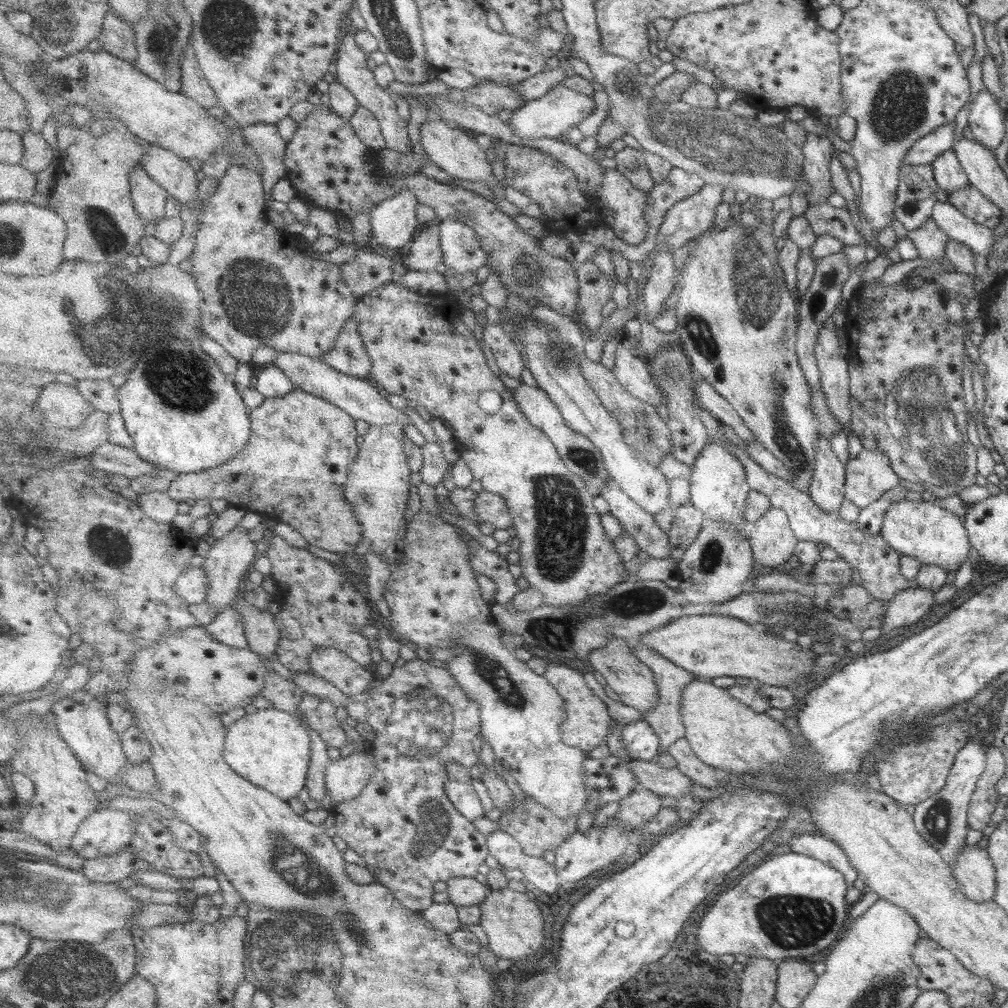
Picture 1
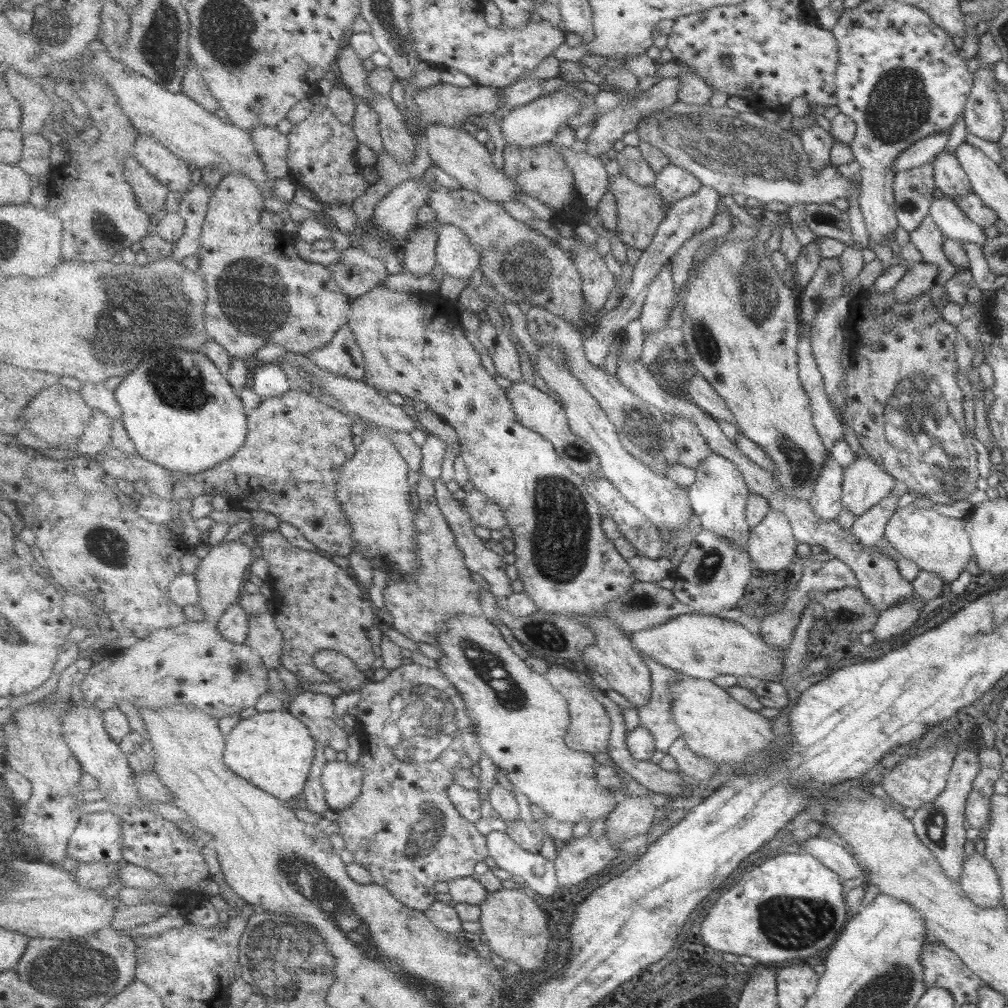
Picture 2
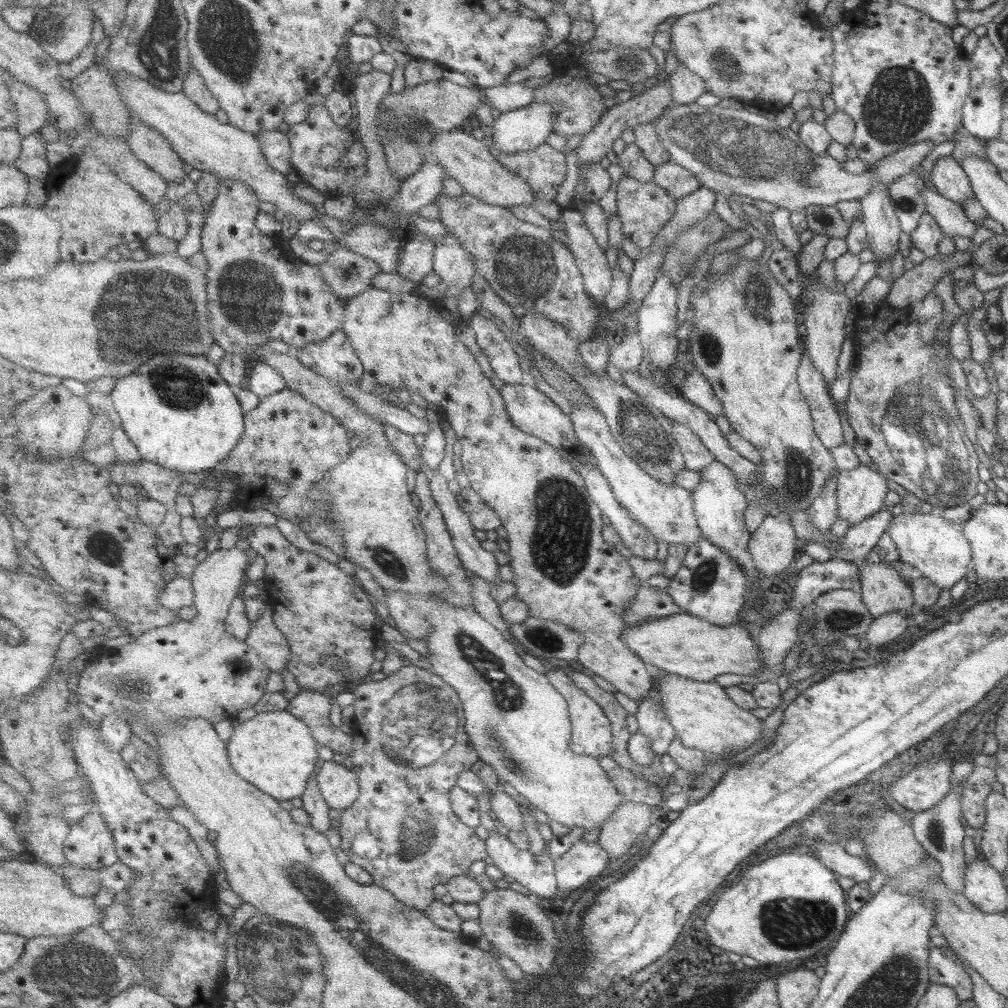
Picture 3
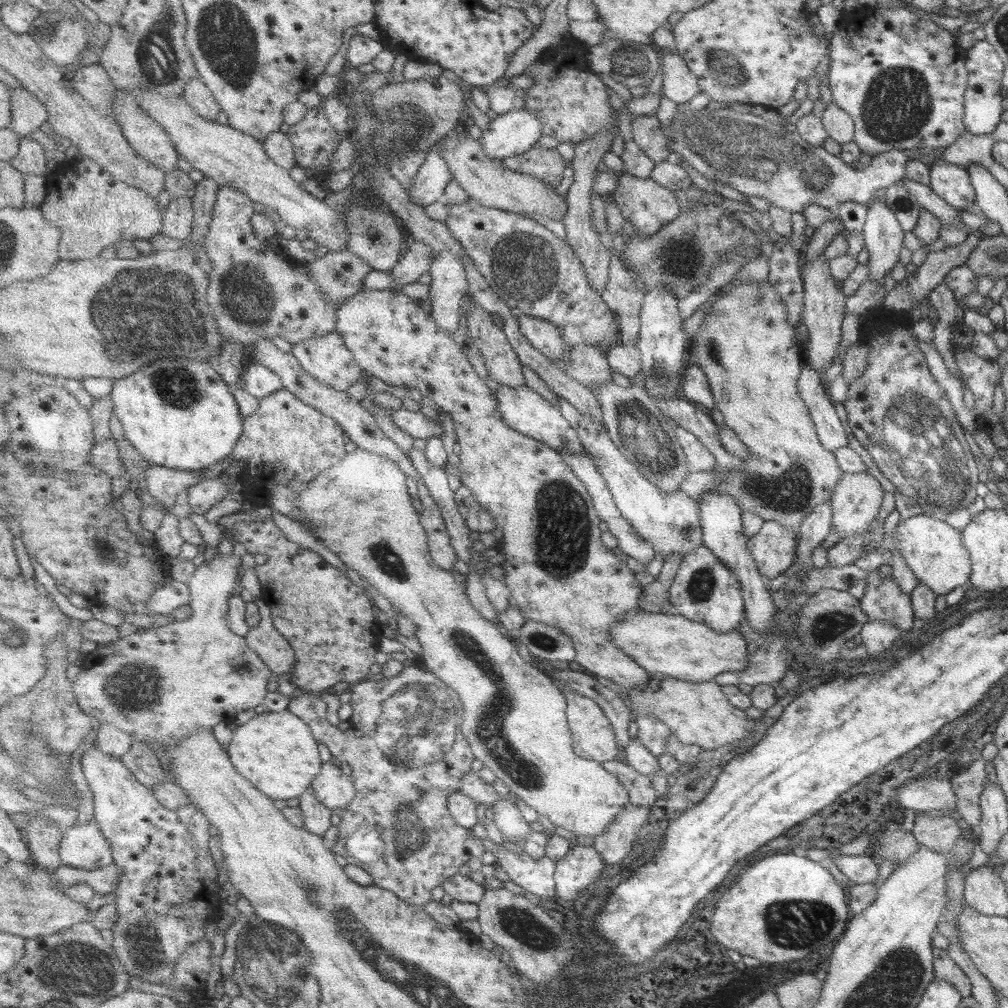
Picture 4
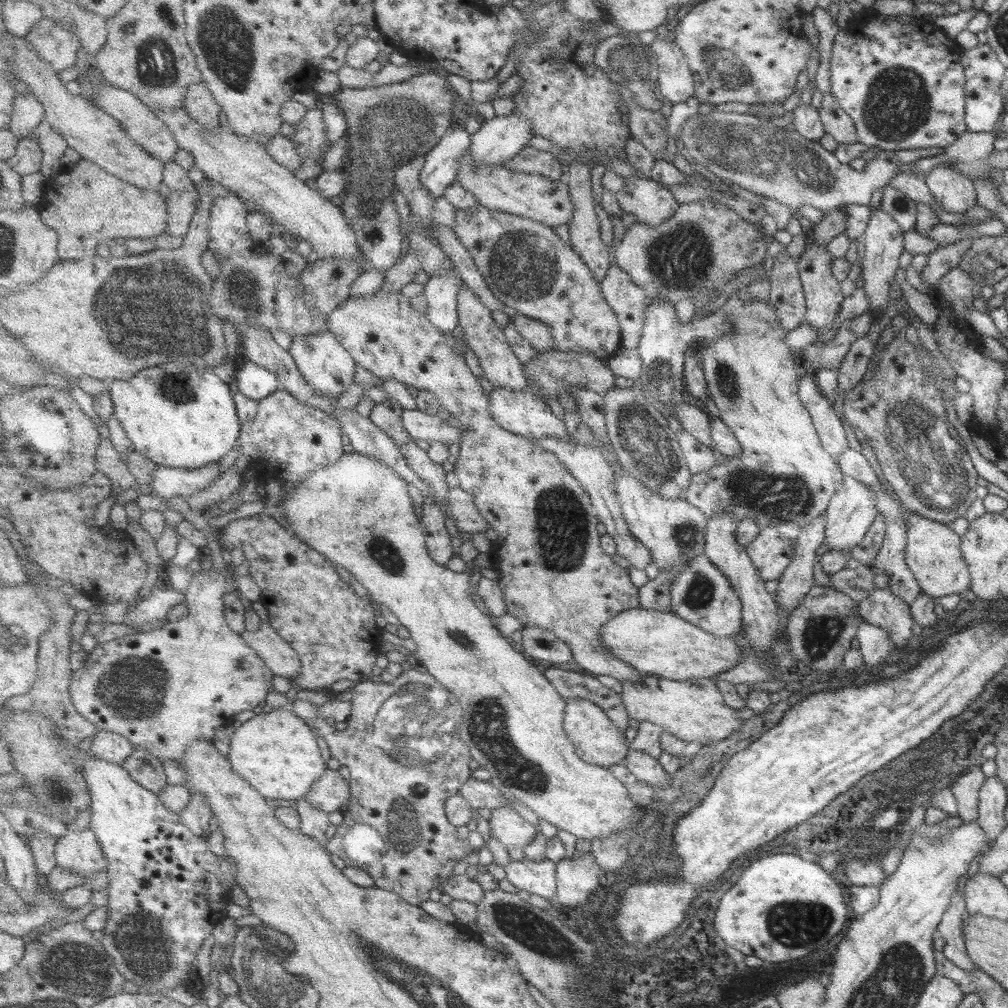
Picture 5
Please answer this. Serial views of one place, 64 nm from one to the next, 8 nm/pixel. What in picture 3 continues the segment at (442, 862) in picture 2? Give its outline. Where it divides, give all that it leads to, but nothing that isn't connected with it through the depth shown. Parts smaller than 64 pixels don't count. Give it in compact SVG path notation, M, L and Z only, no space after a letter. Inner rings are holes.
M413 665L387 675L383 680L367 679L366 683L359 685L353 692L357 710L353 719L362 732L361 736L348 735L342 728L332 724L330 716L333 707L331 696L327 692L305 690L290 701L287 709L311 726L321 745L329 746L335 753L353 757L354 770L359 774L362 788L359 800L341 814L341 835L348 838L372 832L378 840L382 840L382 856L376 860L364 860L352 850L350 862L358 863L369 870L378 886L391 890L402 902L426 912L438 898L438 895L434 894L436 886L447 884L454 877L467 875L476 860L488 858L488 846L486 840L476 834L476 828L468 826L456 814L451 802L451 792L459 786L460 774L470 770L478 760L482 760L476 746L472 744L471 736L466 736L468 730L464 730L464 724L460 728L460 734L464 736L448 752L446 760L428 766L428 778L426 768L410 768L406 764L398 764L382 748L382 734L378 731L386 728L386 720L390 714L386 702L392 700L396 692L400 692L404 686L416 682L428 682L446 688L454 704L458 704L460 714L464 714L465 708L462 706L465 704L460 700L461 694L454 690L451 683L434 671Z

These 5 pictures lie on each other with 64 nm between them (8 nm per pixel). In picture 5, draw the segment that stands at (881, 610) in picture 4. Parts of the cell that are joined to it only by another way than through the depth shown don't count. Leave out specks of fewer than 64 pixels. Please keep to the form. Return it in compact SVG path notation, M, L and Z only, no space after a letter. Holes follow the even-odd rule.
M887 588L874 590L868 599L858 604L858 608L859 616L862 616L862 619L868 624L882 628L888 634L888 638L895 648L904 648L908 644L908 640L912 638L914 620L910 608L908 604L904 604L897 597L894 597Z

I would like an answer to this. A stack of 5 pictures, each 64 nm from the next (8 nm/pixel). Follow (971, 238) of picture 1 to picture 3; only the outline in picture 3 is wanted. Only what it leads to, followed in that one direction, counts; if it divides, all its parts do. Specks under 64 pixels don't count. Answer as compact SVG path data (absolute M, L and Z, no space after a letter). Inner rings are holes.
M926 187L919 190L919 196L926 204L926 211L934 217L945 235L972 238L976 231L976 224L966 216L961 205L954 204L952 200Z

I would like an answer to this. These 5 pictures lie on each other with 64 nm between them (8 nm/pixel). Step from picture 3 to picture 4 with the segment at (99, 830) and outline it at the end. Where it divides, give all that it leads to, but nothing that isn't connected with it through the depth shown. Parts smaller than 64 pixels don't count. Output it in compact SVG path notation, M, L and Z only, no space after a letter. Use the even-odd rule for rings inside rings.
M94 819L87 825L67 828L60 852L64 865L88 871L106 868L116 862L108 836Z

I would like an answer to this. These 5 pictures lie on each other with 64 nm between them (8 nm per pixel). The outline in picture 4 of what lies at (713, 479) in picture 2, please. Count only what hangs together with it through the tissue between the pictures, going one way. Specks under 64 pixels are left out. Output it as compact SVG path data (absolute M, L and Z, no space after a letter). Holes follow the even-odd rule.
M706 492L703 500L699 503L700 515L702 516L703 526L703 546L715 555L716 559L722 560L728 568L738 576L740 586L742 586L742 596L746 606L748 624L754 628L754 632L764 634L770 632L774 625L774 605L772 596L769 592L769 582L758 569L748 548L748 538L744 534L742 522L742 510L736 498L730 494L718 494L718 492Z

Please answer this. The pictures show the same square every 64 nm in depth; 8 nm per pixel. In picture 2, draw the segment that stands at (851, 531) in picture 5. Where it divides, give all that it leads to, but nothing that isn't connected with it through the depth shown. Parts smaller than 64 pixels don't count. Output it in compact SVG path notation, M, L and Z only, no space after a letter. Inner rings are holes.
M867 453L842 469L842 476L842 506L855 518L890 495L896 482Z

